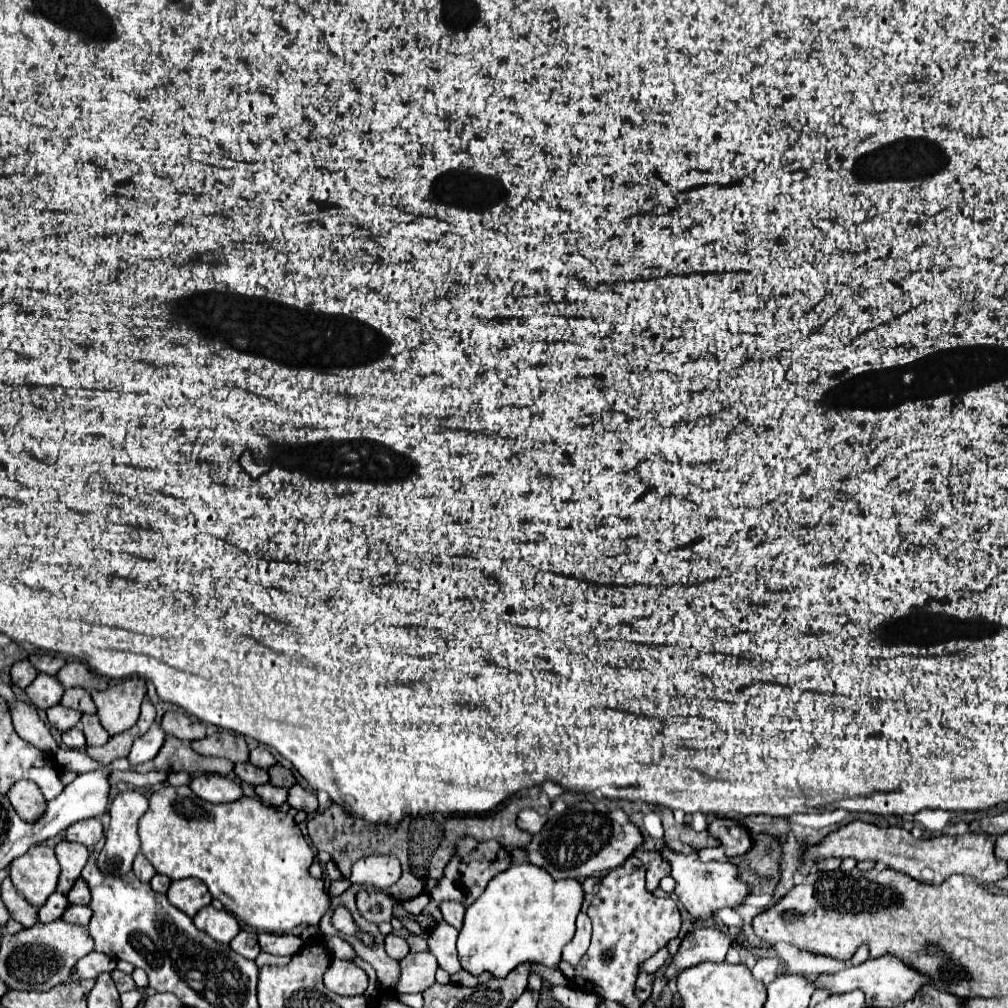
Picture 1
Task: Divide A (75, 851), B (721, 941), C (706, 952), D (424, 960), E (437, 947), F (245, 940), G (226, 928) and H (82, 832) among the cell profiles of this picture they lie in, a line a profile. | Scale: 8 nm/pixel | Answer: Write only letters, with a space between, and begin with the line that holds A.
A
B C
D
E
F
G
H

